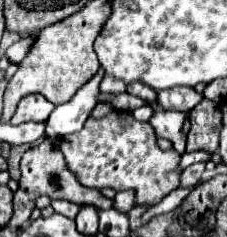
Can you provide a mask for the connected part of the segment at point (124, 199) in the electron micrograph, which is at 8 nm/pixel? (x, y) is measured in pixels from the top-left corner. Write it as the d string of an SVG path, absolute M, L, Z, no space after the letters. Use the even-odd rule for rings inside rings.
M133 190L118 192L113 200L113 208L120 212L127 212L135 206L135 192Z

